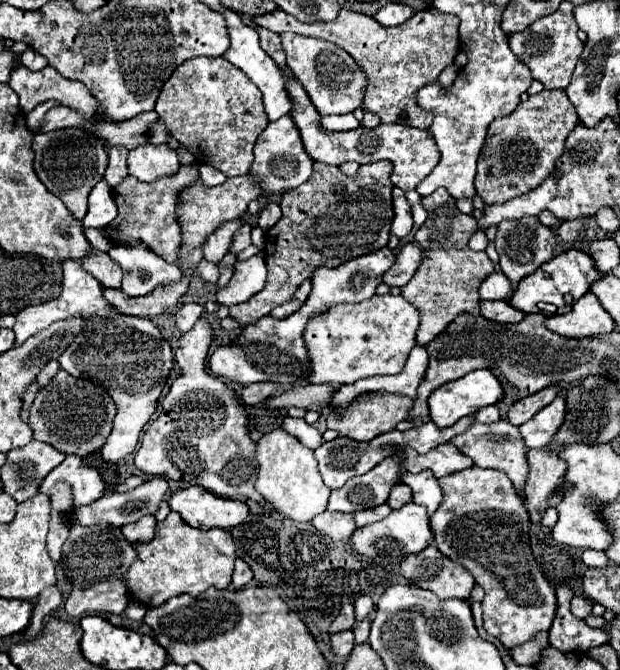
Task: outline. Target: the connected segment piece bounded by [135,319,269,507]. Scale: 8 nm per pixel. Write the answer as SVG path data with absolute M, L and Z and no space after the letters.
M199 319L193 329L179 339L175 361L181 367L181 375L173 381L163 399L163 411L143 433L141 447L135 453L135 467L145 475L173 479L185 487L201 485L219 497L247 497L269 507L253 487L257 463L253 457L255 443L249 437L245 405L233 389L205 371L213 335L211 323Z

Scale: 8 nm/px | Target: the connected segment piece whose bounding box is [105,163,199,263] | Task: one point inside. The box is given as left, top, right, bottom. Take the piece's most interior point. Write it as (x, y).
(146, 210)

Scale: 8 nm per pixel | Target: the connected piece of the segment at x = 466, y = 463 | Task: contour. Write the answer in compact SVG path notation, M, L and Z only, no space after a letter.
M453 443L437 445L425 455L407 449L407 471L411 473L419 473L421 469L431 469L435 477L445 477L455 471L463 471L467 467L473 467L471 457L459 453L459 449L455 449Z

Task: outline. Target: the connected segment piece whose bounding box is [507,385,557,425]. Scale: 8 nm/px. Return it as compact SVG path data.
M551 385L551 387L545 387L541 389L539 393L533 393L529 397L523 397L519 399L511 409L509 409L509 423L513 425L523 425L525 421L529 421L539 409L543 409L545 405L549 405L553 399L557 397L557 385Z

